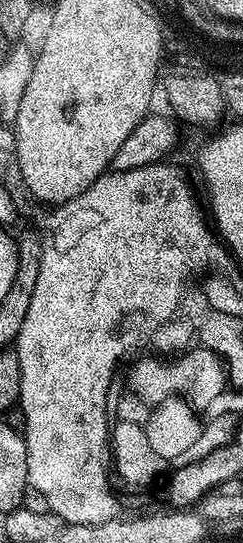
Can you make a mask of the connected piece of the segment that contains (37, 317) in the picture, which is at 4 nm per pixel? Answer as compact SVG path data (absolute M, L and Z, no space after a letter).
M163 161L161 163L153 163L147 167L141 167L140 169L128 169L127 171L115 171L111 170L105 175L101 175L88 189L84 189L84 193L80 193L80 197L76 197L72 201L61 204L57 208L58 211L50 220L47 221L46 227L50 232L45 232L44 242L42 245L42 260L40 261L40 278L36 281L36 289L32 292L32 301L28 304L28 317L24 317L24 325L20 325L20 333L18 334L16 340L16 350L18 356L20 357L20 373L22 374L22 397L20 400L20 405L24 409L24 417L26 418L26 448L28 449L28 473L30 474L29 486L40 489L40 493L44 493L44 497L48 497L48 505L50 510L54 512L55 515L59 515L62 518L63 524L73 525L79 523L80 525L92 525L93 523L107 523L110 519L110 511L114 511L114 507L118 504L116 501L110 500L110 495L106 495L106 438L110 436L106 432L106 427L110 423L102 423L102 415L104 413L104 408L102 408L102 395L106 395L106 379L112 379L110 376L110 367L114 367L114 359L118 359L118 355L122 355L122 351L126 351L126 348L130 347L130 343L134 343L134 339L138 339L138 335L142 335L142 331L150 331L150 327L154 327L154 323L162 323L162 319L166 317L160 317L160 301L164 303L164 299L160 297L160 289L158 289L158 281L156 277L152 275L152 267L156 267L156 271L166 271L166 267L162 265L162 261L168 259L168 253L164 253L162 257L162 245L184 245L187 249L183 250L178 247L178 253L172 253L170 251L170 261L172 257L178 257L178 264L180 264L180 270L185 274L185 264L188 264L188 277L193 276L199 271L199 269L207 267L207 264L216 265L217 263L222 263L224 261L223 254L225 251L219 251L218 243L219 238L217 234L212 230L211 224L208 222L207 212L204 210L203 204L200 202L198 204L198 199L194 196L194 191L190 188L190 183L177 171L174 167L169 167L169 162Z

